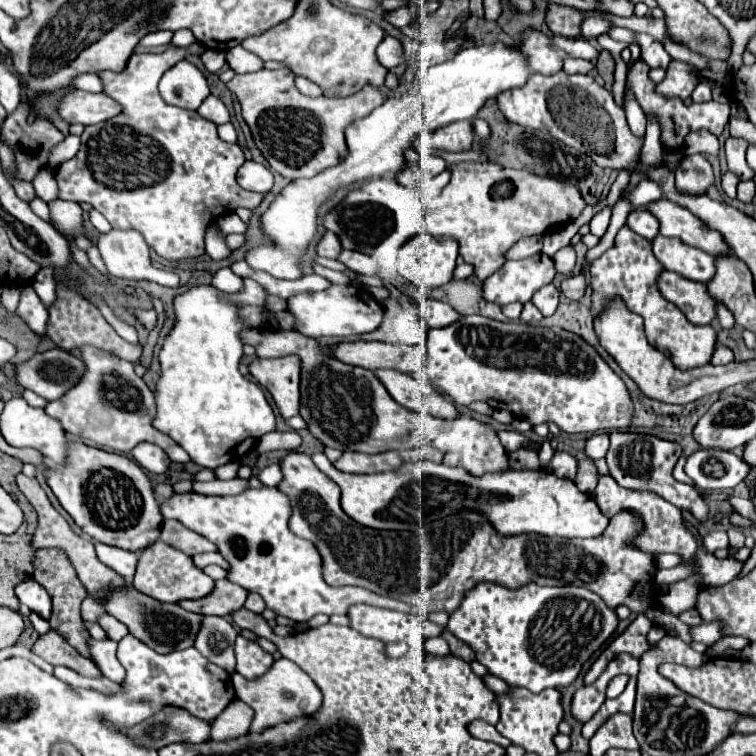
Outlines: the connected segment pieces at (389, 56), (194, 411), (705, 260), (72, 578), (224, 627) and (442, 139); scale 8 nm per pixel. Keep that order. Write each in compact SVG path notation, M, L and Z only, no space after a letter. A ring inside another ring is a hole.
M385 36L383 42L377 46L377 58L379 62L391 70L395 66L399 66L405 58L403 58L403 48L401 48L401 42L393 36Z
M245 278L245 288L239 294L223 294L213 286L197 286L175 298L177 322L159 352L161 376L153 392L157 402L153 426L171 436L191 456L191 460L203 468L217 468L231 460L241 460L241 456L255 448L263 434L275 430L275 414L263 390L257 388L257 384L249 382L237 368L243 356L243 342L239 338L239 332L247 326L239 318L235 304L263 306L265 300L267 292L251 278Z
M659 234L653 240L653 254L665 270L677 272L695 282L705 284L715 274L715 258L703 250L685 246L679 238L665 238Z
M37 550L35 552L35 558L33 558L33 566L35 566L35 572L33 572L33 578L47 590L47 594L51 596L53 600L53 612L51 612L51 618L49 618L49 624L55 632L59 632L77 652L81 652L83 656L89 658L89 646L87 646L87 638L89 638L89 632L81 620L81 602L85 600L85 586L81 586L69 558L65 556L63 550Z
M203 616L201 630L195 638L195 648L207 656L213 664L221 666L229 674L235 672L235 654L233 644L237 630L221 616Z
M469 120L465 122L451 122L449 126L431 132L431 146L449 150L449 152L461 152L473 148L473 126Z

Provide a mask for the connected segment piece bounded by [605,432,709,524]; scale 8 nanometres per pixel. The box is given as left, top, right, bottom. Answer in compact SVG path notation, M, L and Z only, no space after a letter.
M611 432L611 448L609 448L605 460L607 460L611 476L615 478L617 484L621 484L625 488L655 492L659 498L671 502L679 510L691 512L703 524L709 520L707 502L697 494L697 490L693 486L677 482L671 474L679 456L681 456L681 446L677 442L667 442L657 436L637 434L637 432Z

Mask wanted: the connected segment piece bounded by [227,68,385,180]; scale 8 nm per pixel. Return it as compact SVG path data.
M279 68L233 76L233 80L227 82L227 88L241 104L243 120L251 128L257 148L269 166L289 180L313 178L319 172L337 166L347 154L343 136L345 126L367 116L385 102L385 96L373 86L365 86L349 98L307 98L295 88L293 80L295 76L289 68Z

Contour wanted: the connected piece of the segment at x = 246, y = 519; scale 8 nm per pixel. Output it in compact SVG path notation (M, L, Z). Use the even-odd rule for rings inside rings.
M247 488L237 496L201 496L195 492L175 494L161 506L163 518L179 520L189 530L217 544L223 558L231 564L229 580L249 592L263 596L267 608L293 622L307 622L315 614L347 614L355 604L371 604L421 616L421 612L401 600L377 596L357 586L325 586L321 578L321 556L313 542L289 530L289 498L277 488Z

